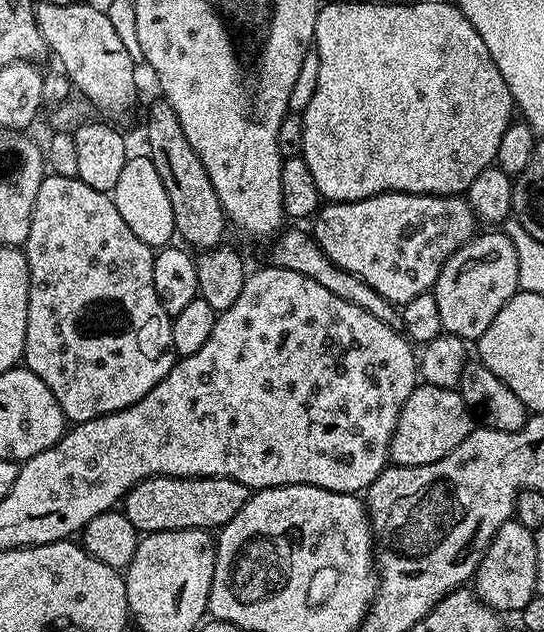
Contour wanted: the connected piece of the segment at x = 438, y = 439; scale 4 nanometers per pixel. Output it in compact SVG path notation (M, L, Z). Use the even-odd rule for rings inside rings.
M420 382L413 393L409 393L397 417L391 438L390 462L397 467L412 467L441 461L445 453L453 453L453 449L457 449L457 445L461 445L465 437L469 437L473 429L471 419L473 420L472 412L458 390Z

